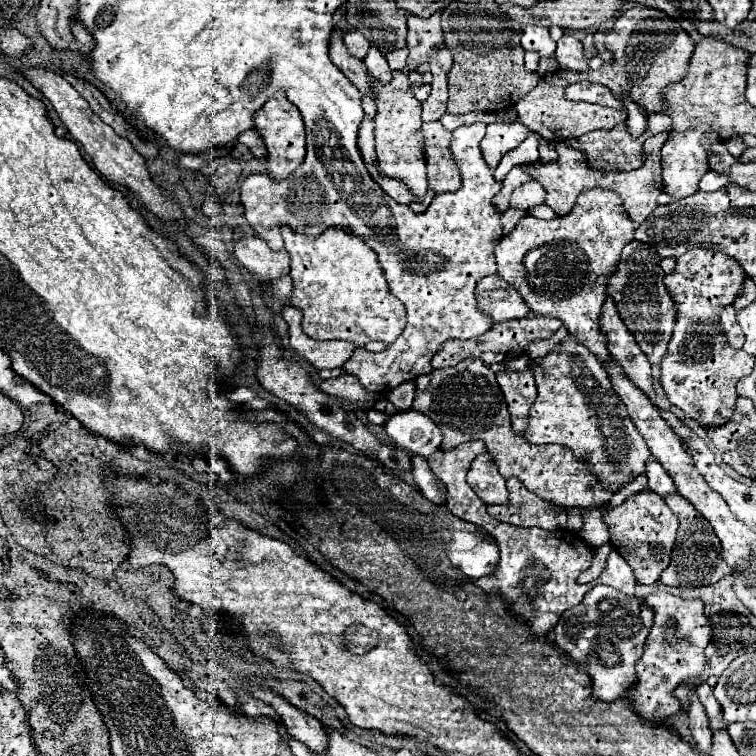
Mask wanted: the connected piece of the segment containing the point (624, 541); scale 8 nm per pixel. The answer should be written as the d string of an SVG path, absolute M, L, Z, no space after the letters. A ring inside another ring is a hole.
M643 490L629 496L621 506L605 504L601 508L601 514L609 528L609 544L615 546L619 554L629 562L635 580L639 584L655 584L661 572L669 566L669 556L679 526L677 516L671 512L665 500L657 496L653 490Z

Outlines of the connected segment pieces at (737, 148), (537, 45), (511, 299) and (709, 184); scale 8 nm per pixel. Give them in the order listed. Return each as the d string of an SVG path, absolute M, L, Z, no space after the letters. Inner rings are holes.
M731 136L729 140L725 140L725 144L727 144L727 148L731 150L731 154L737 156L737 158L739 158L743 152L747 152L747 146L745 146L745 142L743 142L741 136Z
M525 26L521 42L523 42L523 50L527 50L527 52L533 50L541 58L553 58L555 56L555 42L551 40L547 28Z
M497 274L479 280L475 294L479 306L491 314L495 322L525 318L531 314L525 300L521 300L521 294L515 288L509 288L509 284Z
M710 170L699 182L699 190L704 192L715 192L717 188L725 186L729 180L727 176L719 176L719 173Z

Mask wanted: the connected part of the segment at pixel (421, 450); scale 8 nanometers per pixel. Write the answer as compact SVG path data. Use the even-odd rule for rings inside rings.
M415 410L389 416L385 422L385 432L395 442L395 446L425 458L431 456L443 440L439 426L429 416Z

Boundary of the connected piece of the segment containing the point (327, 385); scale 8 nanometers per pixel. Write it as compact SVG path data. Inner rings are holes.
M341 374L339 378L325 380L325 382L319 384L319 388L329 396L351 400L351 402L371 402L371 400L377 402L377 400L383 400L381 394L373 394L373 392L367 392L365 388L361 388L359 380L351 374Z

